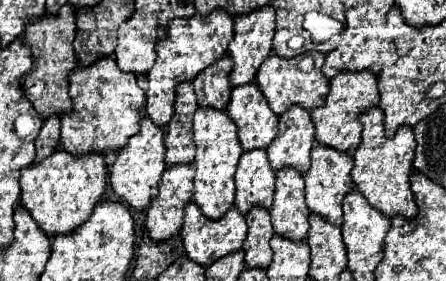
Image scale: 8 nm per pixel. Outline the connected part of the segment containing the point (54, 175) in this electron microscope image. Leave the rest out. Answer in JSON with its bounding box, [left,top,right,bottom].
[20,146,106,234]

